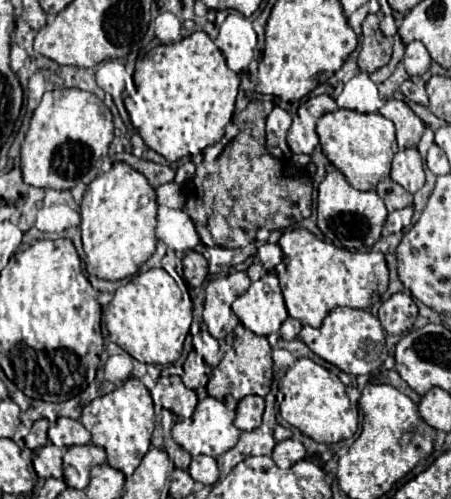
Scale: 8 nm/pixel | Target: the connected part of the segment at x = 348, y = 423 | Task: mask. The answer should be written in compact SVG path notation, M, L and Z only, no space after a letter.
M300 358L282 378L280 392L284 400L280 404L282 418L298 428L302 434L310 436L316 442L334 444L352 438L358 430L358 408L346 396L346 388L336 374L318 366L310 358Z

